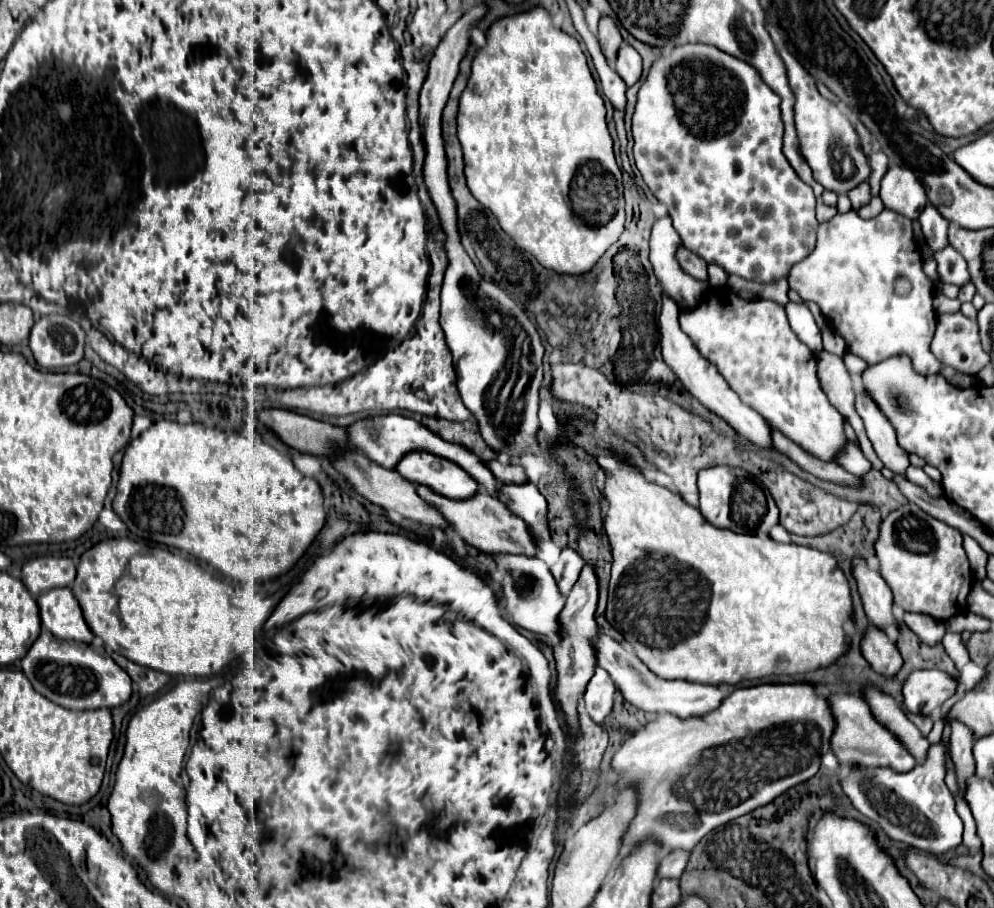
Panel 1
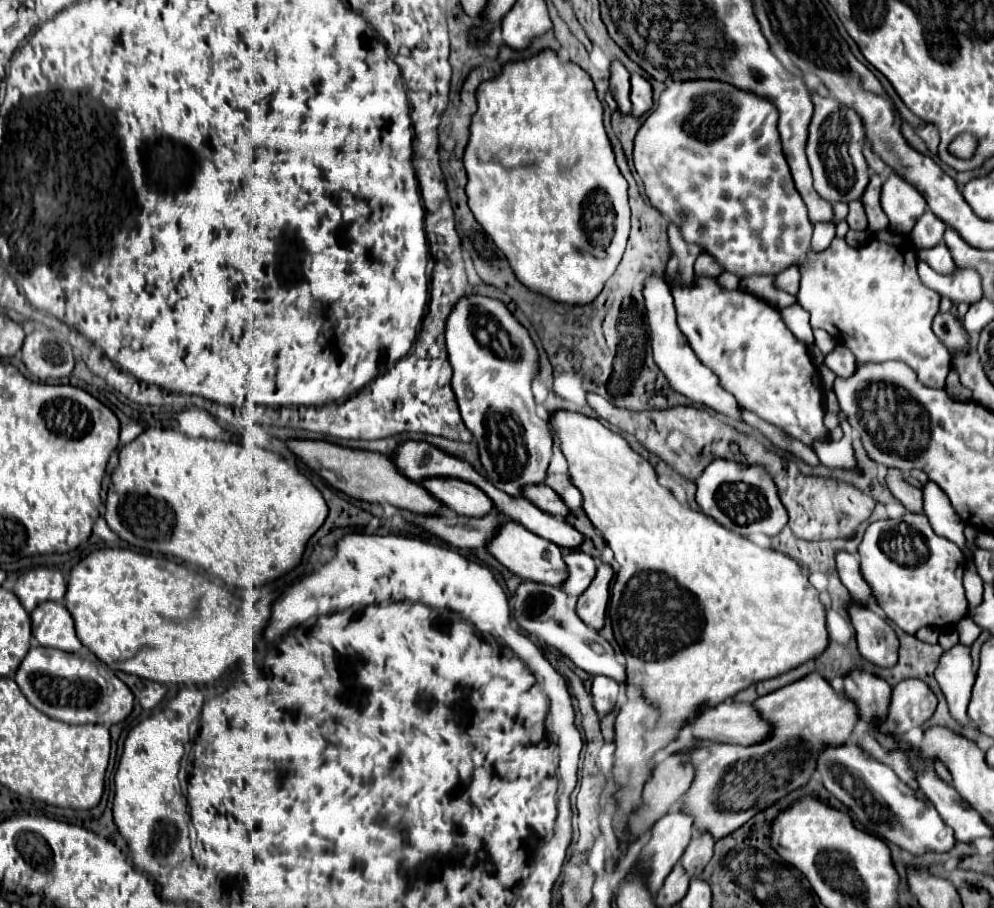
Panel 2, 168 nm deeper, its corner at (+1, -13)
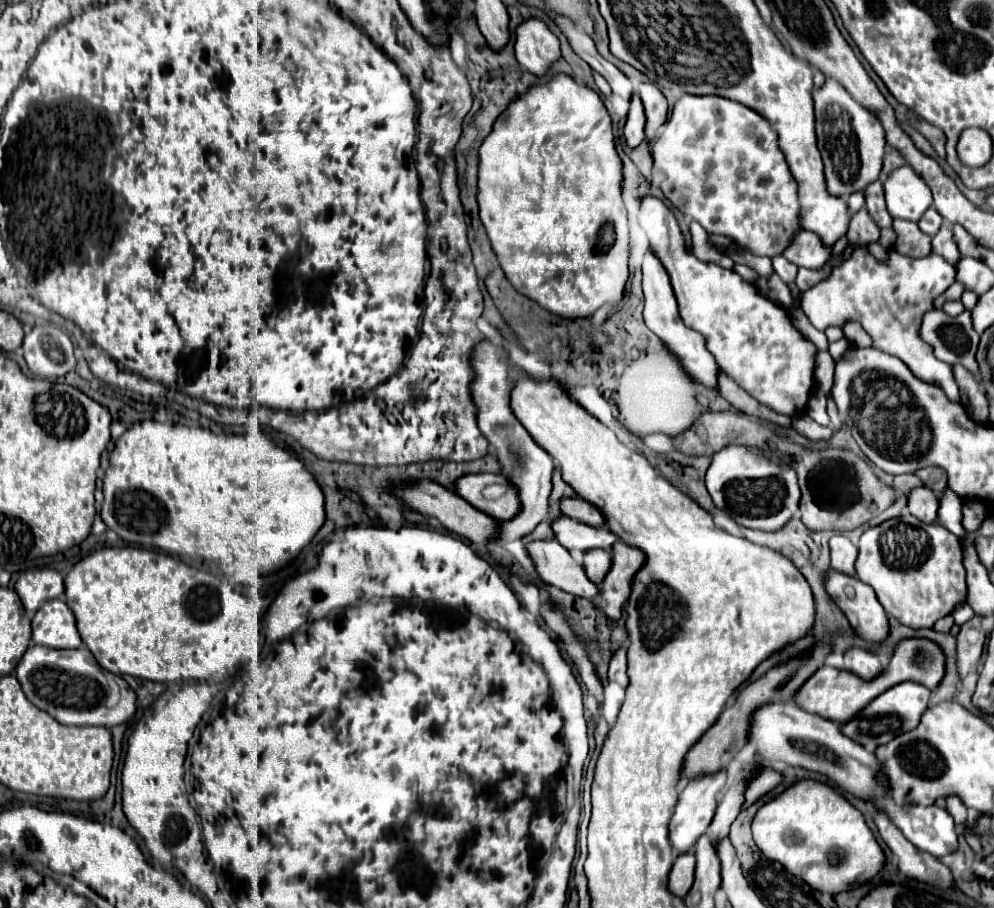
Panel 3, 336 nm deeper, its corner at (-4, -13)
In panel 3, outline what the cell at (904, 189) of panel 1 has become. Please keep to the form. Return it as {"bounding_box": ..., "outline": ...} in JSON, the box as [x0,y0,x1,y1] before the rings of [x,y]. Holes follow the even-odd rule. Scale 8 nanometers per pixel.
{"bounding_box":[883,167,931,221],"outline":[[[899,167],[883,183],[887,209],[893,219],[919,221],[931,207],[931,191],[927,183],[909,167]]]}

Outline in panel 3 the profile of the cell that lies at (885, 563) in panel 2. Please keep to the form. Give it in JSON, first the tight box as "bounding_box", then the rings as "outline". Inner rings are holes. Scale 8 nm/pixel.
{"bounding_box":[855,515,967,629],"outline":[[[913,515],[889,519],[877,527],[869,527],[867,531],[863,531],[859,539],[859,557],[855,563],[855,571],[863,583],[873,587],[887,615],[895,617],[897,621],[913,629],[933,627],[937,619],[949,615],[955,609],[955,605],[967,599],[961,541],[951,531],[947,531],[943,525],[937,525],[937,523],[921,525]]]}

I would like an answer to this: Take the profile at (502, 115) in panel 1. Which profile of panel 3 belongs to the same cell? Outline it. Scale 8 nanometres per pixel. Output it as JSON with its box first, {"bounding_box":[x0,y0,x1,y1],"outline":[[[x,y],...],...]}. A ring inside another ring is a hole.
{"bounding_box":[479,75,629,319],"outline":[[[555,75],[553,81],[543,83],[539,87],[529,89],[525,95],[521,95],[517,101],[509,105],[509,109],[497,119],[493,125],[491,135],[483,141],[479,149],[479,213],[481,223],[485,225],[485,231],[489,235],[489,241],[493,245],[493,251],[497,253],[499,265],[509,279],[509,283],[525,297],[539,303],[543,309],[547,309],[553,315],[565,317],[565,319],[581,319],[591,317],[599,307],[603,305],[615,305],[623,299],[625,283],[629,277],[627,269],[627,251],[629,251],[629,225],[627,225],[627,211],[621,197],[621,181],[623,181],[623,165],[615,151],[615,141],[611,133],[611,117],[599,99],[587,85],[577,85],[567,75]]]}

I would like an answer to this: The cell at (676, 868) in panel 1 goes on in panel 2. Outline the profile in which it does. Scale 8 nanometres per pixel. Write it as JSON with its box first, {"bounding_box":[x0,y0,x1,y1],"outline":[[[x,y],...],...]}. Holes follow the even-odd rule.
{"bounding_box":[678,833,714,877],"outline":[[[702,833],[698,837],[692,837],[678,863],[686,869],[686,873],[690,877],[696,877],[702,873],[702,869],[710,861],[712,847],[714,847],[714,839],[710,837],[710,833]]]}

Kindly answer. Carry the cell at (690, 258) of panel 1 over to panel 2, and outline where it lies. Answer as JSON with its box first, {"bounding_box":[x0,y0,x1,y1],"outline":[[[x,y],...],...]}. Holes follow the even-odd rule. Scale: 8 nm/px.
{"bounding_box":[694,253,722,277],"outline":[[[702,253],[698,259],[696,259],[696,265],[694,265],[694,271],[698,277],[718,277],[722,273],[720,265],[706,253]]]}

